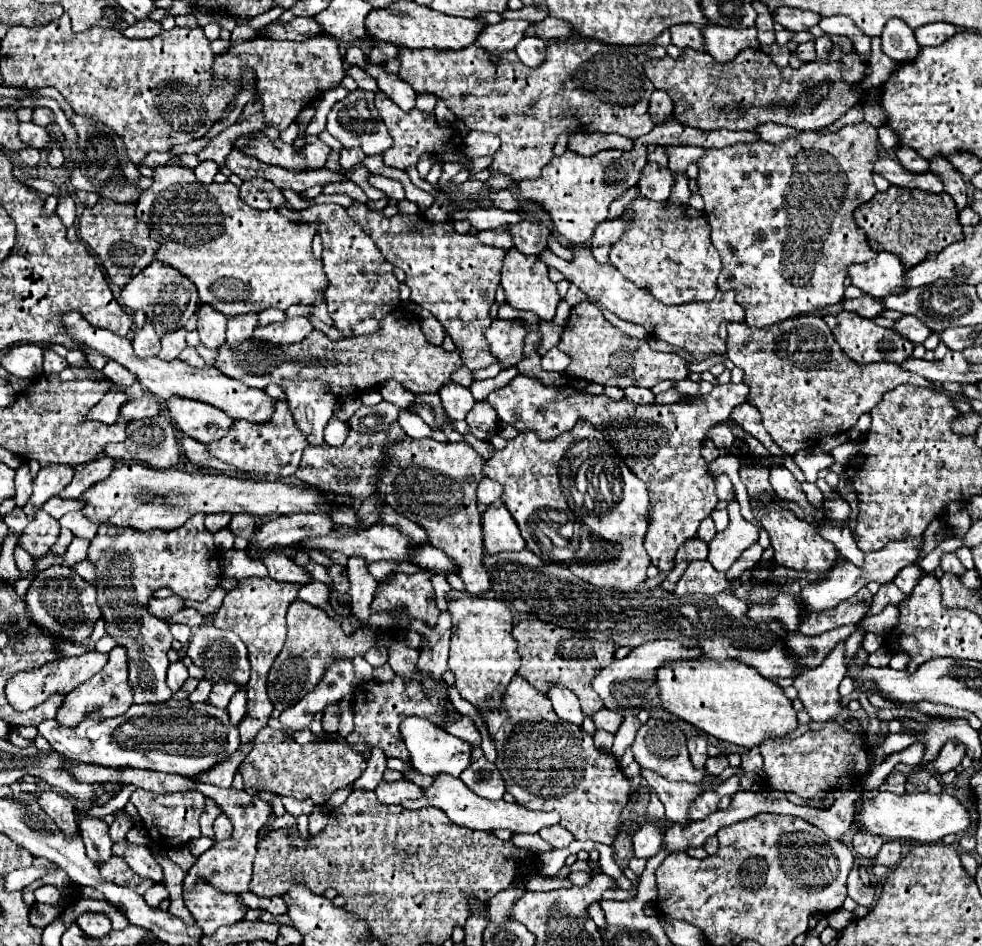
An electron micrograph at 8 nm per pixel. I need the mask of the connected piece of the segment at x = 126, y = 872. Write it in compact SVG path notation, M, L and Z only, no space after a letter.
M113 856L109 862L105 862L103 866L99 866L101 870L101 876L119 884L119 886L127 886L127 888L133 888L137 890L139 894L145 894L147 888L151 888L155 882L151 882L149 878L141 878L137 876L127 864L123 858L117 858Z

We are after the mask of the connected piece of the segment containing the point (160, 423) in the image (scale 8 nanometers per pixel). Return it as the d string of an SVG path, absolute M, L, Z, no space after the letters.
M159 414L155 418L145 418L145 420L135 420L131 426L127 426L125 442L109 444L105 450L105 456L111 456L115 460L139 462L139 464L145 464L151 468L171 468L181 460L179 432L167 414Z

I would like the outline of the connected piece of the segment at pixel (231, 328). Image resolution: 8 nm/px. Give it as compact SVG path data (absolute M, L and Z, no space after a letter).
M253 312L229 318L227 320L227 342L229 342L229 346L237 346L239 342L251 338L251 334L257 326L259 326L257 314L253 314Z

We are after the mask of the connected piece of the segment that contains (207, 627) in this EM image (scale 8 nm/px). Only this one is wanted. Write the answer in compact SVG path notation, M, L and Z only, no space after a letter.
M211 622L195 628L193 638L189 640L189 646L187 646L187 656L191 656L195 666L203 668L205 680L209 680L213 684L215 682L239 682L241 686L245 686L249 682L251 666L249 666L249 658L247 658L247 648L245 648L243 640L239 640L237 634L231 630L215 628Z

